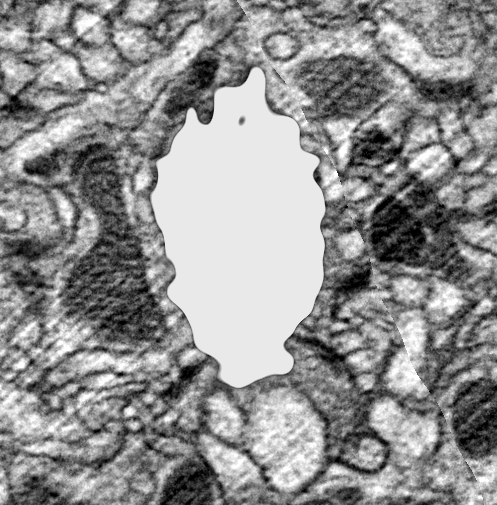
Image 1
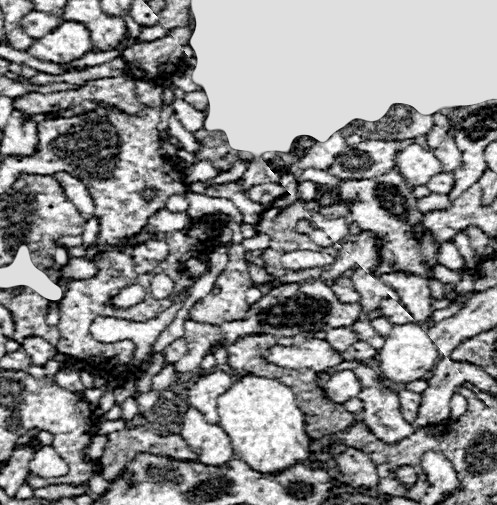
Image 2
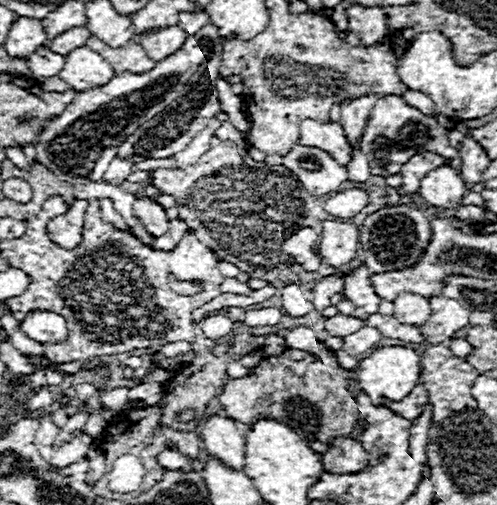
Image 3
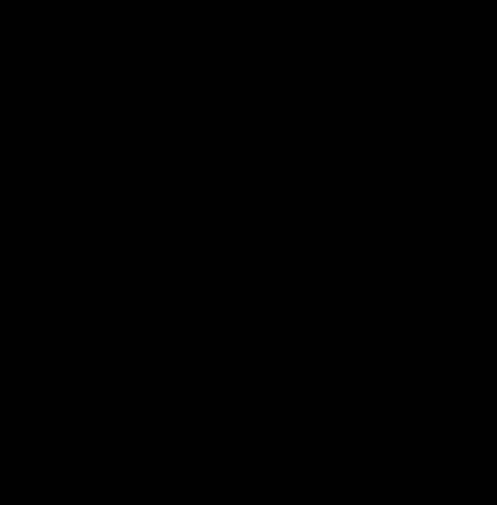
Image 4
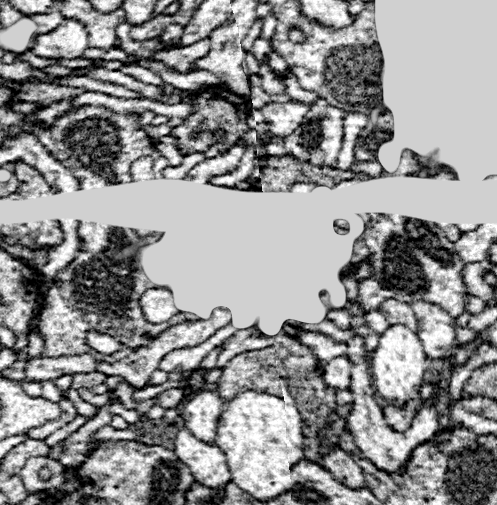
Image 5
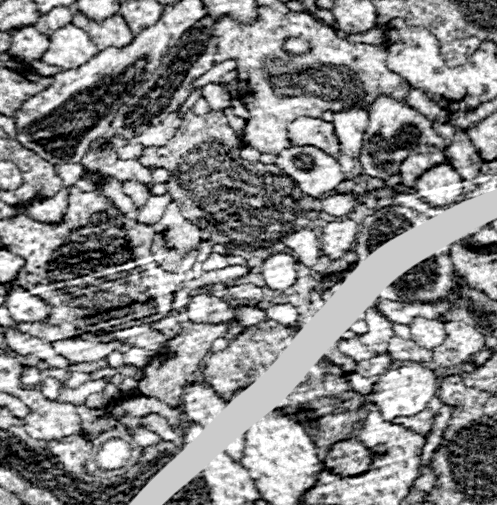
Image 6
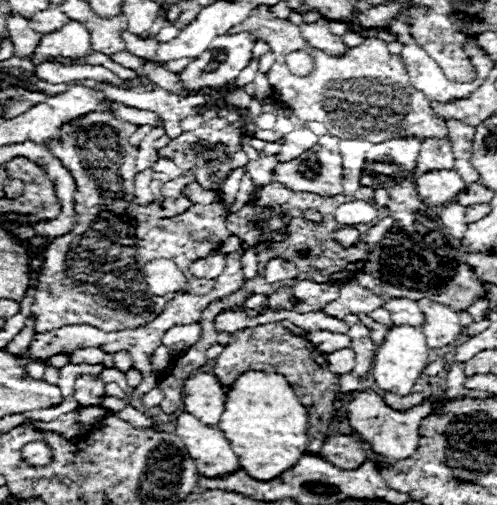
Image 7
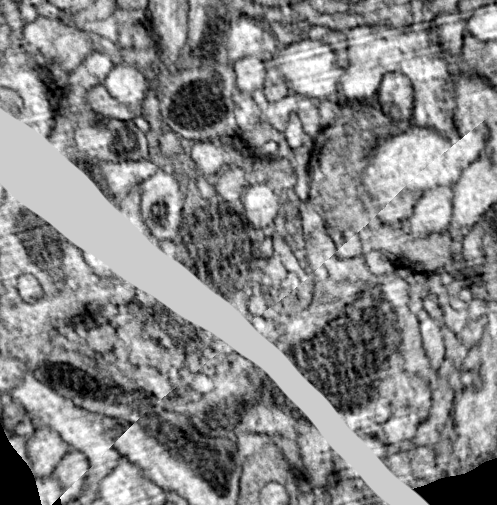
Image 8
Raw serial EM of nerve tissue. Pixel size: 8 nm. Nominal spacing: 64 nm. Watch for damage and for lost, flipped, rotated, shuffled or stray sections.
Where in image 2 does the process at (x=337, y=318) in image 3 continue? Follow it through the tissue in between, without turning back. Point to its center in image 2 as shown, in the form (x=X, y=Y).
(x=316, y=354)

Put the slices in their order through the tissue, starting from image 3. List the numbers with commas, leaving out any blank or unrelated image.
3, 6, 8, 1, 7, 5, 2

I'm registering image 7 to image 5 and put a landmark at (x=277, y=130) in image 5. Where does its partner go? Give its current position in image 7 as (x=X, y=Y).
(x=277, y=159)

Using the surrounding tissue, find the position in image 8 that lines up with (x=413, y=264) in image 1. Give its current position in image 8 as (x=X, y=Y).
(x=222, y=81)

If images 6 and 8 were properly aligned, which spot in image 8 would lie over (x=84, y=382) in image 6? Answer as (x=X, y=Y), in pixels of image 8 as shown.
(x=464, y=322)

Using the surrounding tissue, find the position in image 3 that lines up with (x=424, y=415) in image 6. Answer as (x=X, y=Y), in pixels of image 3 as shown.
(x=410, y=396)

